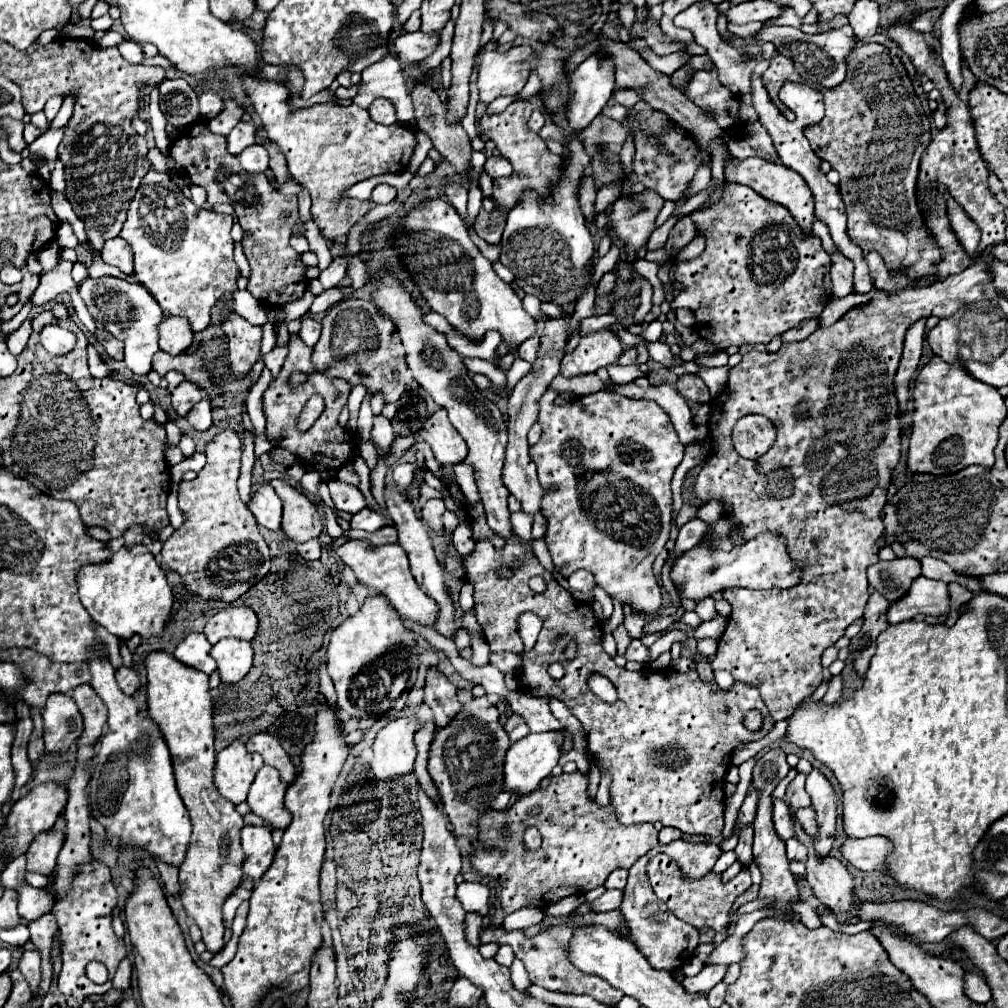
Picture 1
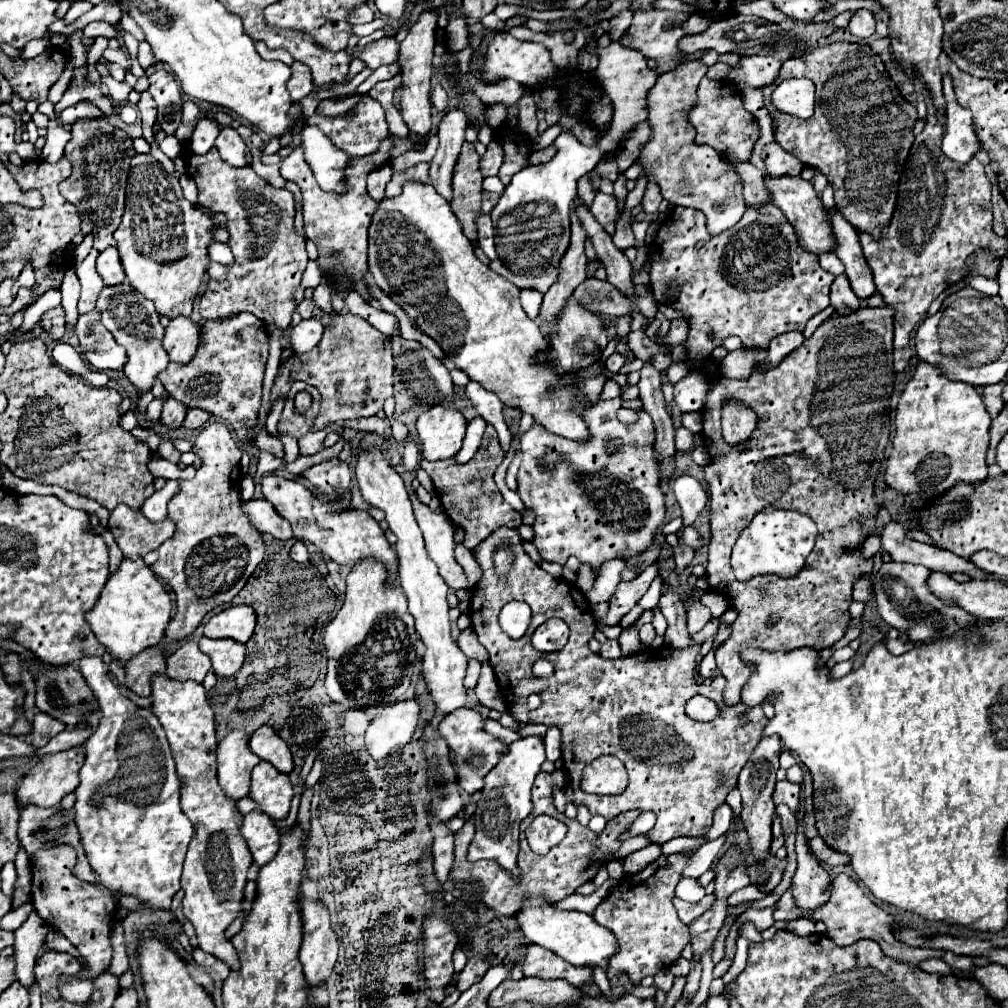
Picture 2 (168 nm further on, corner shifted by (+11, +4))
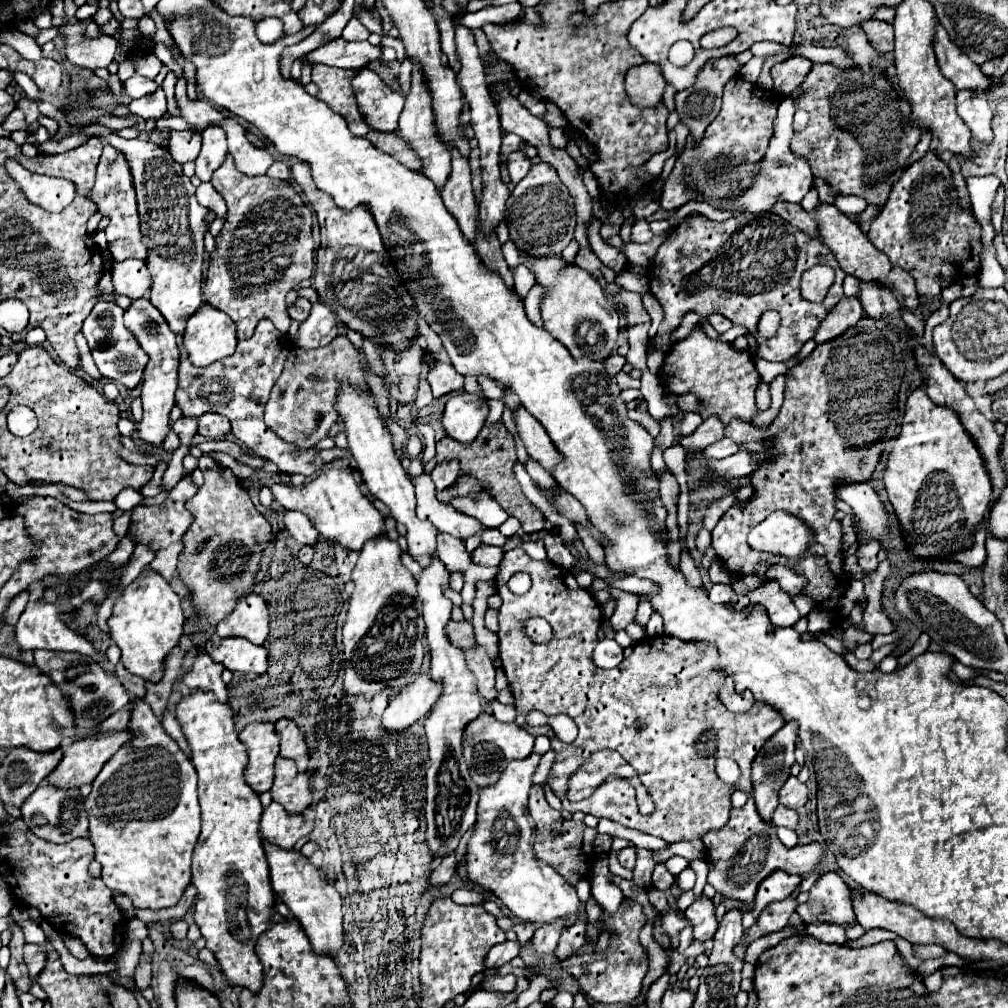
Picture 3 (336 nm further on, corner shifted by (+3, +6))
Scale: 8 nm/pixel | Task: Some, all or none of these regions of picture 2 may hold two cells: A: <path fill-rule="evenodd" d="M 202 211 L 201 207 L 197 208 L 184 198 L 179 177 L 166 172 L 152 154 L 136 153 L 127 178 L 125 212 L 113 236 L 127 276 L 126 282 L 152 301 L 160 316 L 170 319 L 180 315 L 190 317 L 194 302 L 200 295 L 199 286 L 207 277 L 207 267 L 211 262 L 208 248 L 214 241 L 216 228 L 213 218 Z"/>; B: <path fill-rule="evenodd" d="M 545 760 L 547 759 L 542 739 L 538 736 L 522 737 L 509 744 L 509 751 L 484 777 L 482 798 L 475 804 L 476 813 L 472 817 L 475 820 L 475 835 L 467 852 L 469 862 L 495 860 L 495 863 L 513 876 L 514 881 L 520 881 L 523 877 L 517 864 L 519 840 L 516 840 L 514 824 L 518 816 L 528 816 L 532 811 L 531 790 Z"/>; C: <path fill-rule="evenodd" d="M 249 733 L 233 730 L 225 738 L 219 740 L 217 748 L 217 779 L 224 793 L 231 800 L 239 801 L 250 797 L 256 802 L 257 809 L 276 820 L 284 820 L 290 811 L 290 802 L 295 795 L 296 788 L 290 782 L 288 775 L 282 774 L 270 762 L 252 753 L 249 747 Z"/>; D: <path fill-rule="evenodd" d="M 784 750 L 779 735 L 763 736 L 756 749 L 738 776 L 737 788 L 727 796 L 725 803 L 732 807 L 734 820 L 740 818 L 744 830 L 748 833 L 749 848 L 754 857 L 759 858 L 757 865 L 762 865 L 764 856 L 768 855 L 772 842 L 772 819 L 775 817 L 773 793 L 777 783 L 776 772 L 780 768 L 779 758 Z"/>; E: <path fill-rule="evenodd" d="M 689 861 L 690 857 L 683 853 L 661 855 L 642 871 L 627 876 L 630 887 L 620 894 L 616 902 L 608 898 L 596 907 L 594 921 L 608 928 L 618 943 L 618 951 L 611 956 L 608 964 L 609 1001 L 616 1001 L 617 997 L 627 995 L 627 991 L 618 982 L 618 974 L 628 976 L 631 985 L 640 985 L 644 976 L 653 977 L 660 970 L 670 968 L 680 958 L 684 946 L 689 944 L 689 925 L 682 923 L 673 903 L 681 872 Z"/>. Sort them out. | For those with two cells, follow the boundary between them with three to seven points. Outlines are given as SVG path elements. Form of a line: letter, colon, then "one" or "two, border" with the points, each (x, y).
A: one
B: one
C: two, border (261, 761), (251, 770), (248, 787), (249, 796)
D: two, border (737, 788), (740, 795), (740, 817)
E: one

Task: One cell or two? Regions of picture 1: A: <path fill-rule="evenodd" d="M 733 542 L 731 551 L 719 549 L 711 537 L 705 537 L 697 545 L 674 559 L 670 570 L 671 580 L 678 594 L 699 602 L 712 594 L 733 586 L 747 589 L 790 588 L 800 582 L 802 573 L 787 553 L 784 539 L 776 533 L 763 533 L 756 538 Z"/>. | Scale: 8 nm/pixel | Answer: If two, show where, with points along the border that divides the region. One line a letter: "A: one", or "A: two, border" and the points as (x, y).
A: one

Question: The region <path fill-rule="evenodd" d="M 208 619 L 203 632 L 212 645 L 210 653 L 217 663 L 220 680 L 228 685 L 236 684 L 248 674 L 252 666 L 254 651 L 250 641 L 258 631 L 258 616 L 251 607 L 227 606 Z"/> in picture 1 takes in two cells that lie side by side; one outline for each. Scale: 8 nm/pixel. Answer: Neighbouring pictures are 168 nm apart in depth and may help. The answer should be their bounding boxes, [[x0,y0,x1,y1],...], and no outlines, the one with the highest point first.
[[203,606,258,645],[211,638,253,685]]

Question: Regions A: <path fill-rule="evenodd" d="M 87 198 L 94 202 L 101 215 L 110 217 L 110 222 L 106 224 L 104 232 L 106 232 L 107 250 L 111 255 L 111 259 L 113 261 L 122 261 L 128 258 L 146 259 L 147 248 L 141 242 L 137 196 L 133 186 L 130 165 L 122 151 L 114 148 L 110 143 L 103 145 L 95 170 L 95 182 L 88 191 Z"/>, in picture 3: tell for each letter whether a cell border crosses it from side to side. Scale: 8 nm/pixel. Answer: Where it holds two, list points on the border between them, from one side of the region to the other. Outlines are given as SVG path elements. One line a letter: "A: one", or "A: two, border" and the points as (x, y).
A: one

